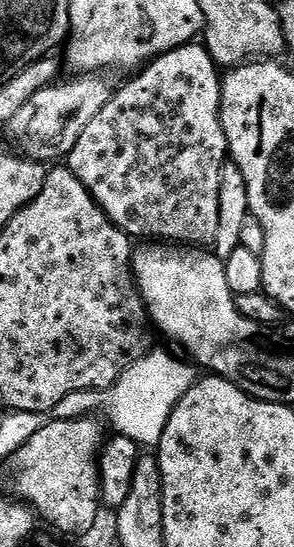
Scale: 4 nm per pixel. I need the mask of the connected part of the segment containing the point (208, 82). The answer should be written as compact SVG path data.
M191 42L173 48L163 56L157 56L146 65L145 69L139 71L122 89L115 91L111 100L92 122L85 127L84 132L77 139L68 155L68 166L80 182L92 194L92 198L108 214L110 221L116 225L121 232L131 238L137 238L142 242L165 242L168 245L179 246L210 246L216 238L216 230L220 226L220 170L228 162L228 149L226 147L226 135L222 125L222 76L217 64L214 63L210 52L201 43Z

